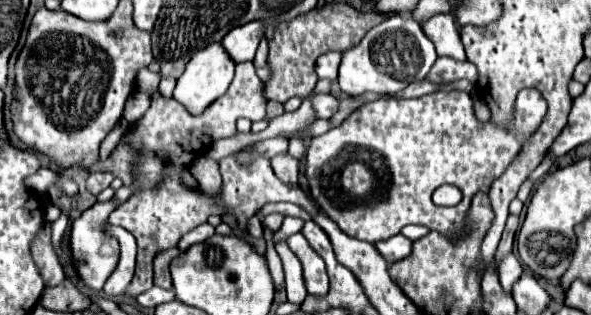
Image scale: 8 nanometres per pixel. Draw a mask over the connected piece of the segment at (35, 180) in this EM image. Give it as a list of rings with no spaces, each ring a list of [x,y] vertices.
[[[41,168],[41,172],[33,174],[33,178],[27,180],[27,186],[33,188],[35,192],[47,194],[51,190],[51,186],[55,186],[57,182],[57,174],[51,168]]]

